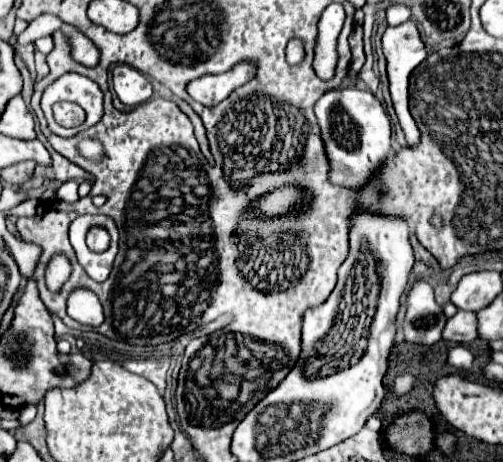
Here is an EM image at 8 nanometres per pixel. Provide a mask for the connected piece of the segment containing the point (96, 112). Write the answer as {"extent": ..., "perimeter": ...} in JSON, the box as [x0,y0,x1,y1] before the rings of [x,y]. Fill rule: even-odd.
{"extent":[42,73,102,137],"perimeter":[[[64,73],[62,77],[58,77],[58,81],[50,83],[44,89],[42,111],[46,115],[46,121],[48,121],[48,127],[52,133],[56,133],[60,137],[74,137],[80,131],[90,129],[92,125],[96,125],[102,119],[102,91],[92,79],[88,79],[80,73]],[[58,101],[72,101],[72,103],[80,105],[86,111],[86,121],[72,129],[58,125],[52,115],[52,105]]]}

